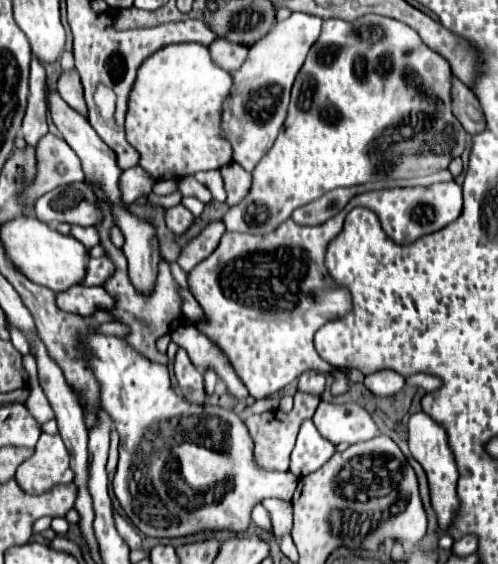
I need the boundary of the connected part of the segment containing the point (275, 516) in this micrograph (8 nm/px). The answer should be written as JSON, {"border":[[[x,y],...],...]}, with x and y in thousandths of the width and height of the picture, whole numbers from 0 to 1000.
{"border":[[[534,883],[526,894],[538,901],[546,915],[546,933],[550,933],[550,950],[562,957],[586,940],[586,894],[558,887],[558,883]]]}

